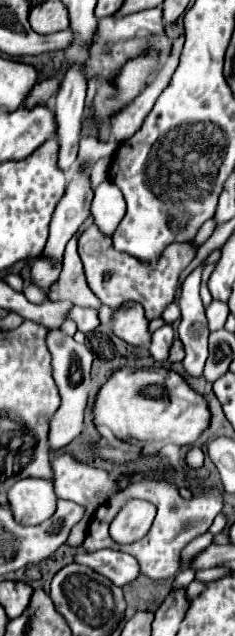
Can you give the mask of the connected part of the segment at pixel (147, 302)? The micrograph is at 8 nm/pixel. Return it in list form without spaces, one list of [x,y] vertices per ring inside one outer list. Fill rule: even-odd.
[[[97,226],[87,228],[79,238],[79,256],[85,266],[87,284],[95,292],[95,296],[111,310],[121,308],[125,302],[139,302],[145,308],[147,320],[161,318],[163,310],[173,302],[177,278],[191,264],[195,254],[197,248],[193,246],[193,242],[185,242],[167,246],[157,262],[141,262],[139,258],[131,258],[129,254],[113,250],[111,236],[101,234]]]

